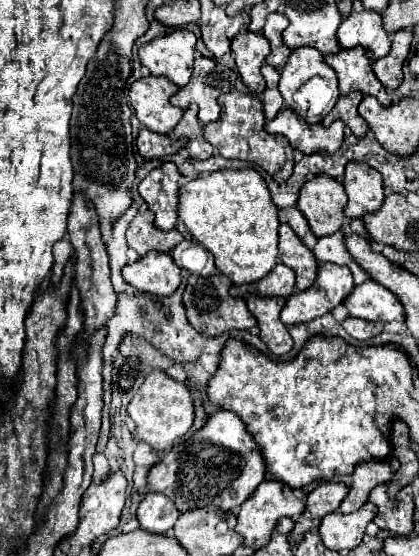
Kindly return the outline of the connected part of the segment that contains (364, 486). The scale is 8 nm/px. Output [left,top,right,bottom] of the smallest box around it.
[341,459,393,513]

